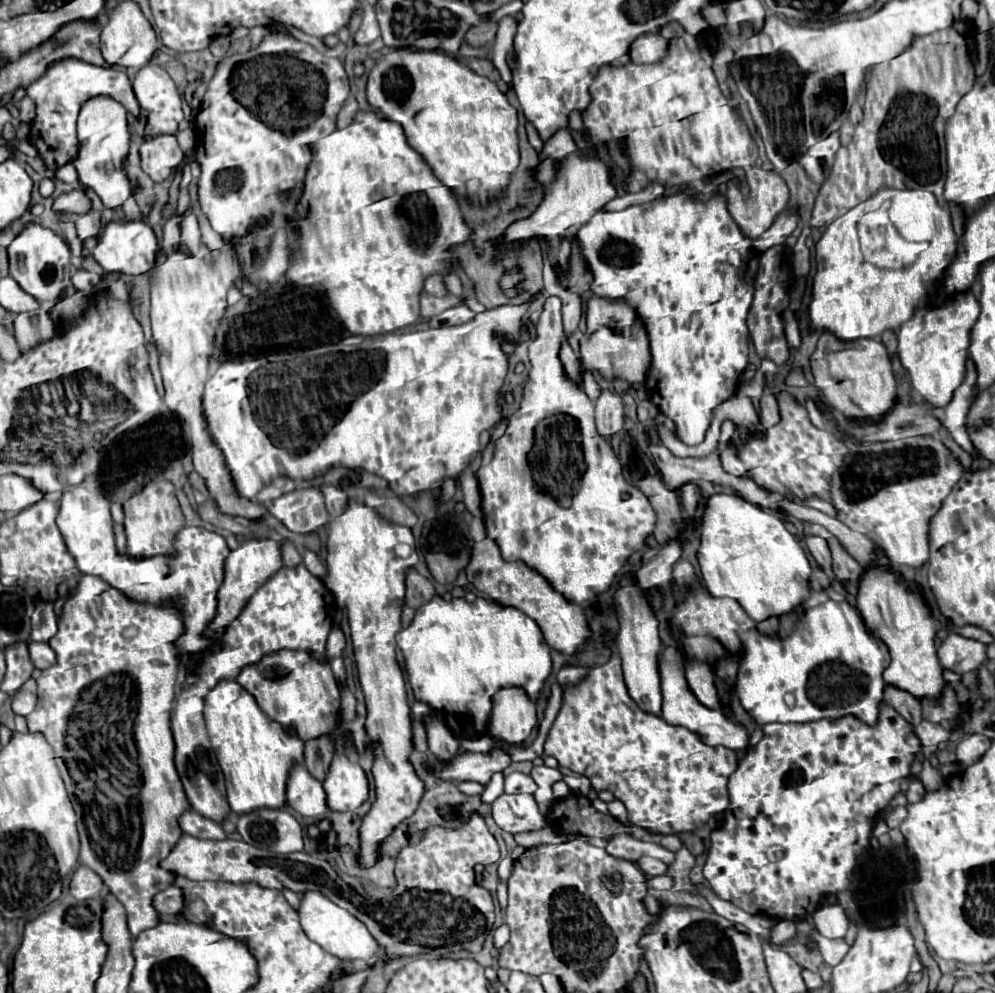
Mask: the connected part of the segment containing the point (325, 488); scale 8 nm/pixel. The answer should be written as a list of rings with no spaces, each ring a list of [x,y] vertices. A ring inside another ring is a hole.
[[[321,485],[321,493],[325,497],[325,503],[327,503],[327,511],[331,517],[339,515],[339,511],[343,511],[345,503],[347,503],[347,493],[339,487],[333,487],[333,485]]]

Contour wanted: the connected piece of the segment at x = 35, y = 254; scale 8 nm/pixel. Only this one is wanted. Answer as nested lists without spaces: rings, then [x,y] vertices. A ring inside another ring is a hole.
[[[29,223],[23,229],[23,233],[9,245],[9,275],[19,283],[19,287],[25,293],[35,297],[39,303],[55,301],[59,299],[63,289],[71,283],[71,277],[67,273],[69,259],[71,259],[71,251],[57,233],[41,225]]]

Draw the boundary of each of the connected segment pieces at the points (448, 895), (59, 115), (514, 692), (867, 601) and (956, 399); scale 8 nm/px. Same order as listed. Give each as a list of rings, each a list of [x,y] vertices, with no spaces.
[[[473,811],[471,817],[455,829],[429,827],[423,839],[415,845],[403,847],[395,861],[397,885],[387,899],[375,899],[375,905],[371,899],[359,895],[351,885],[347,885],[327,861],[311,857],[305,851],[275,855],[235,839],[205,841],[183,835],[173,847],[171,855],[163,861],[163,867],[191,881],[253,881],[267,889],[291,889],[297,895],[319,891],[335,905],[355,915],[369,929],[387,961],[417,955],[427,959],[443,959],[461,951],[479,953],[485,945],[487,933],[495,925],[495,903],[491,891],[475,883],[473,867],[477,863],[489,865],[499,861],[499,845],[489,833],[485,819]]]
[[[61,59],[59,63],[53,63],[43,77],[39,77],[35,83],[27,87],[27,95],[35,99],[37,105],[37,117],[31,123],[29,143],[37,149],[45,167],[51,171],[57,171],[59,167],[75,159],[79,151],[75,123],[81,105],[87,99],[93,99],[97,95],[113,95],[113,99],[119,101],[135,119],[139,119],[141,115],[141,107],[137,103],[137,97],[125,71],[115,71],[111,67],[97,67],[91,63],[83,63],[79,59]]]
[[[503,689],[493,697],[489,733],[511,745],[523,745],[537,727],[535,703],[523,689]]]
[[[865,571],[859,583],[857,607],[863,619],[871,623],[871,631],[875,631],[875,635],[879,635],[879,639],[889,647],[891,663],[883,671],[883,679],[889,685],[911,693],[915,699],[941,699],[947,683],[935,651],[935,633],[939,631],[939,623],[931,617],[931,611],[927,611],[927,603],[923,603],[923,599],[915,599],[903,583],[895,583],[895,575],[887,575],[887,571]]]
[[[969,361],[965,381],[959,385],[959,389],[955,391],[951,403],[943,411],[943,417],[945,417],[943,425],[947,427],[951,437],[963,447],[963,451],[967,451],[973,459],[977,459],[979,453],[977,453],[977,449],[973,447],[973,443],[969,439],[969,433],[967,433],[967,427],[965,427],[965,419],[967,419],[967,413],[969,413],[969,407],[971,407],[971,395],[973,395],[975,379],[977,379],[975,365]]]

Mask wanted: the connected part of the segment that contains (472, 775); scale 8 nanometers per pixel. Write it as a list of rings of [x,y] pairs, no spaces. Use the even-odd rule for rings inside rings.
[[[497,749],[491,753],[457,753],[449,761],[439,761],[429,755],[429,761],[425,761],[425,769],[429,773],[433,769],[433,775],[443,781],[477,781],[481,785],[486,785],[495,771],[503,771],[509,763],[509,755]]]

